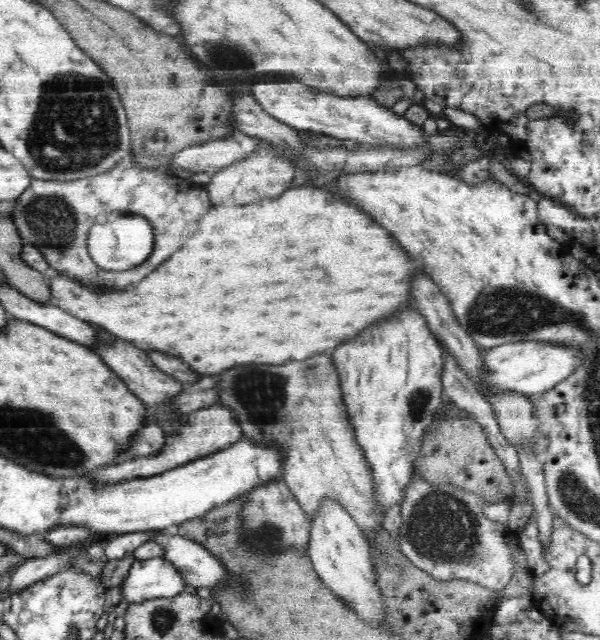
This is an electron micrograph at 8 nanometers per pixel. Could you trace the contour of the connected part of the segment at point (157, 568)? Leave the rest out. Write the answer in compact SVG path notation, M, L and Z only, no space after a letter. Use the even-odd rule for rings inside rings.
M154 557L133 562L128 577L119 587L122 602L138 604L150 599L174 599L184 593L185 580L173 561Z

